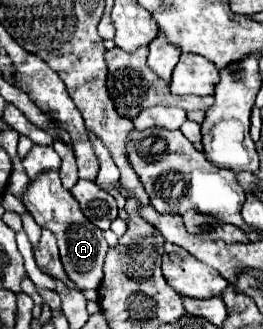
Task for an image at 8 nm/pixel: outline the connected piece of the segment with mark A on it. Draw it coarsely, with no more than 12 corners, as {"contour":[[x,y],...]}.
{"contour":[[58,171],[34,177],[22,203],[56,235],[76,287],[102,281],[108,243],[62,187]]}

